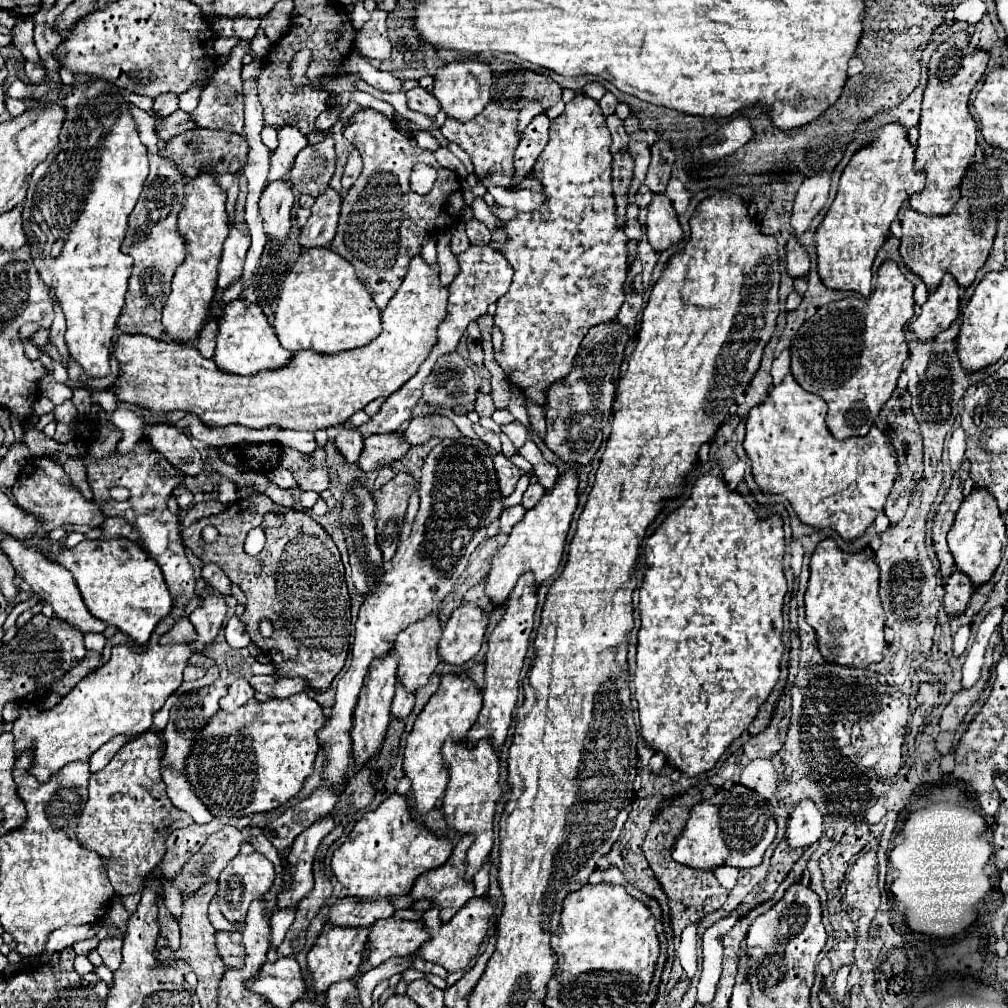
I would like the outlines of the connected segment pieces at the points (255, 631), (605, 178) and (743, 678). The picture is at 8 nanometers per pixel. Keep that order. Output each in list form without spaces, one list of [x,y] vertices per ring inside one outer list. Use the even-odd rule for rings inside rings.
[[[249,494],[239,498],[237,502],[229,504],[221,514],[207,516],[197,520],[193,526],[181,530],[183,544],[191,548],[191,552],[201,558],[203,562],[215,562],[219,568],[229,576],[231,582],[239,584],[243,594],[247,596],[247,606],[245,612],[239,616],[241,622],[245,622],[251,640],[257,644],[257,648],[275,662],[279,676],[277,678],[305,678],[307,684],[313,690],[327,690],[333,682],[333,678],[339,674],[339,670],[345,664],[347,652],[349,652],[349,626],[351,626],[351,614],[349,614],[349,592],[345,584],[345,572],[343,572],[343,562],[339,556],[337,546],[329,546],[333,542],[329,534],[323,530],[319,522],[307,512],[307,510],[293,510],[285,508],[277,502],[273,502],[267,494]],[[269,510],[277,510],[285,514],[285,524],[279,528],[265,528],[265,548],[257,556],[249,556],[243,550],[243,542],[247,538],[247,532],[257,528],[263,520],[263,514]],[[213,524],[219,530],[219,540],[213,544],[203,542],[201,538],[201,528]],[[269,618],[273,622],[273,636],[263,638],[259,636],[259,620]]]
[[[577,92],[575,98],[567,102],[565,112],[551,122],[549,136],[549,144],[533,168],[535,178],[545,188],[547,202],[539,210],[517,214],[515,220],[505,224],[505,232],[511,240],[501,252],[505,252],[515,274],[507,294],[497,300],[495,314],[495,326],[499,326],[505,336],[503,350],[495,352],[495,360],[507,372],[507,378],[541,406],[545,404],[547,386],[569,374],[587,330],[617,316],[625,298],[623,280],[617,276],[627,276],[627,236],[615,224],[611,190],[611,134],[599,104],[583,92]]]
[[[715,462],[713,468],[699,476],[693,484],[691,496],[681,502],[679,508],[671,510],[671,514],[663,520],[663,524],[647,538],[645,544],[645,560],[647,560],[647,572],[643,576],[641,584],[641,598],[639,598],[639,612],[641,612],[641,628],[639,628],[639,642],[637,642],[637,668],[635,668],[635,698],[641,718],[641,734],[647,740],[647,744],[653,750],[661,750],[667,758],[673,760],[673,764],[689,774],[697,776],[715,766],[715,762],[721,758],[721,754],[727,750],[727,746],[741,736],[741,732],[751,724],[755,718],[759,706],[765,702],[769,692],[773,690],[775,682],[779,680],[779,664],[783,654],[783,598],[787,594],[787,580],[783,576],[783,520],[777,514],[771,514],[767,518],[757,516],[757,512],[745,502],[745,498],[729,490],[723,476],[721,476],[721,462]]]

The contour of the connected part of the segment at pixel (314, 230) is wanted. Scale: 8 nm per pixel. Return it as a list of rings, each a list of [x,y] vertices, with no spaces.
[[[329,186],[323,194],[317,196],[317,200],[311,208],[311,216],[303,228],[305,234],[301,234],[301,238],[299,238],[303,248],[331,244],[331,240],[335,236],[337,220],[339,220],[341,202],[343,202],[343,196]]]

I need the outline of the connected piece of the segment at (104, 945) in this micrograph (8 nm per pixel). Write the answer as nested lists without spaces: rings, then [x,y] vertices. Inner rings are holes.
[[[105,938],[99,942],[97,952],[101,954],[109,970],[117,970],[121,964],[121,938]]]

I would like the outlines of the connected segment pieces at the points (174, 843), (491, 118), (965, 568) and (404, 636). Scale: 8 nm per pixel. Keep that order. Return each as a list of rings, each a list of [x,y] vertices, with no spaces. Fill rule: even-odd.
[[[213,820],[211,824],[193,824],[187,826],[183,830],[177,830],[175,834],[171,834],[165,842],[167,852],[165,852],[165,870],[163,870],[163,878],[165,880],[175,880],[177,872],[181,870],[183,862],[187,862],[187,858],[191,858],[195,852],[199,852],[199,848],[205,844],[205,840],[221,830],[221,822]]]
[[[489,102],[481,114],[477,114],[469,122],[457,122],[455,118],[447,118],[441,126],[441,134],[449,140],[459,144],[471,158],[475,166],[475,174],[481,182],[499,184],[503,188],[509,188],[515,180],[515,168],[513,168],[513,154],[519,146],[519,132],[517,132],[517,118],[519,110],[503,108],[499,102]]]
[[[975,486],[971,494],[963,498],[955,522],[947,534],[947,542],[955,558],[955,566],[971,578],[973,586],[985,584],[991,578],[991,574],[1001,562],[1007,534],[1005,534],[1005,522],[997,508],[997,500],[993,498],[993,494],[989,494],[985,486]]]
[[[429,614],[419,622],[409,624],[395,640],[395,652],[399,656],[399,682],[417,690],[427,684],[429,676],[435,672],[437,658],[437,642],[441,638],[441,622],[437,614]]]

